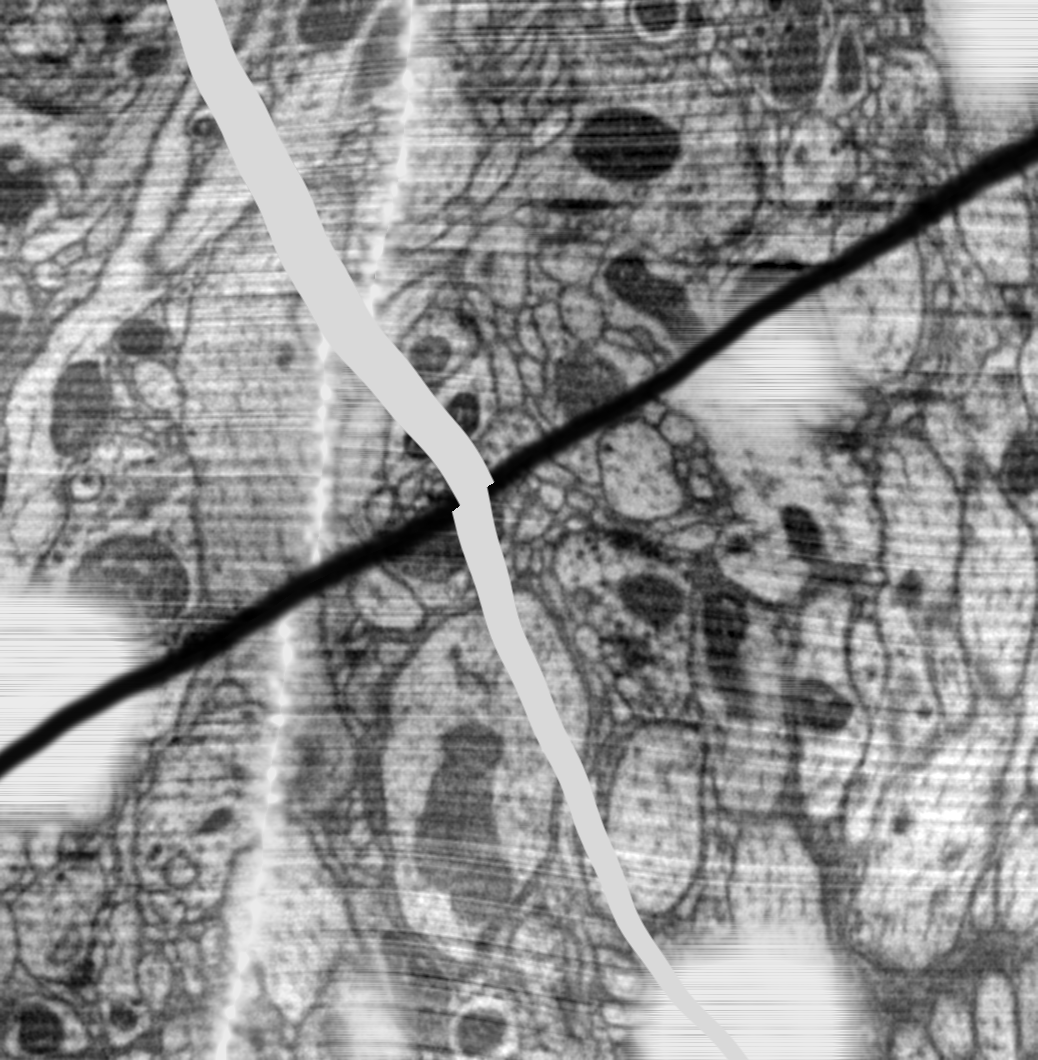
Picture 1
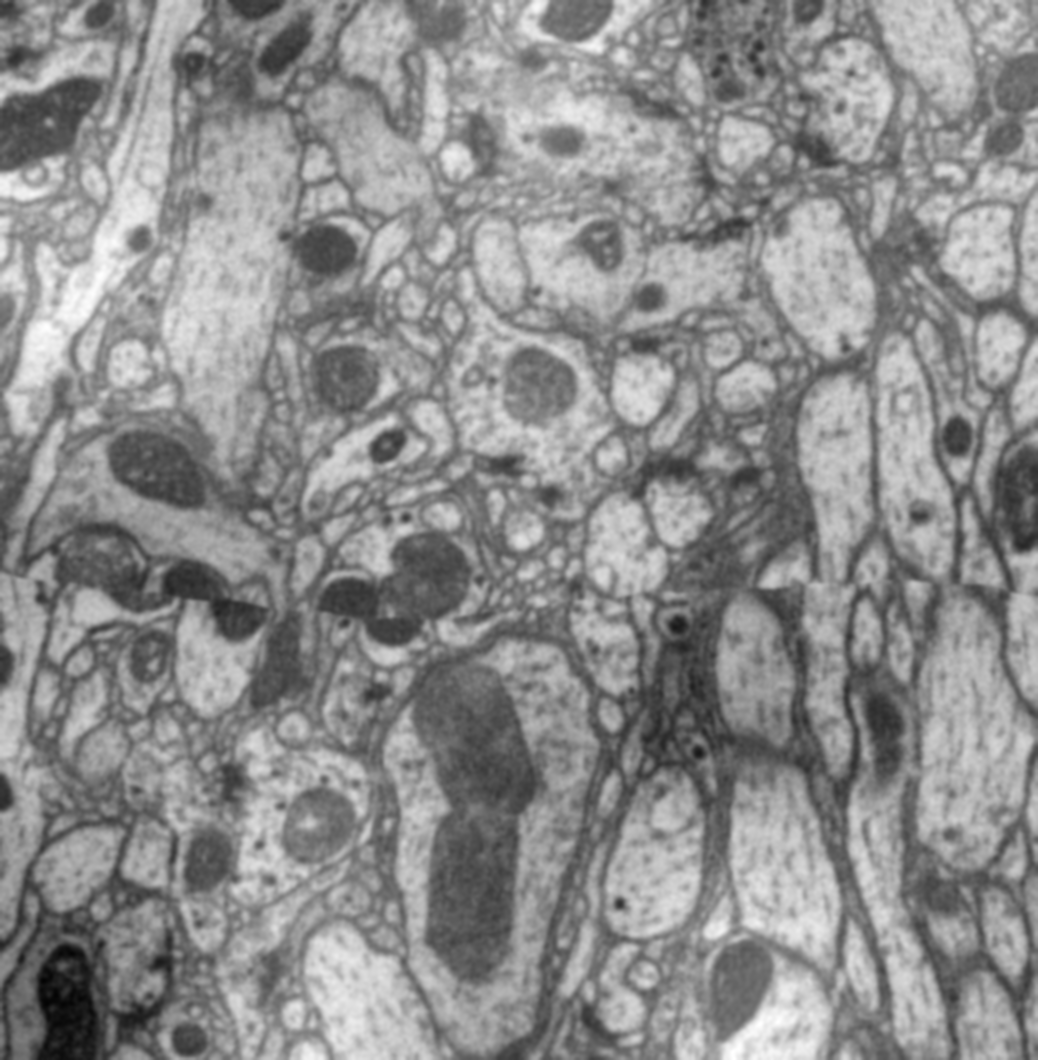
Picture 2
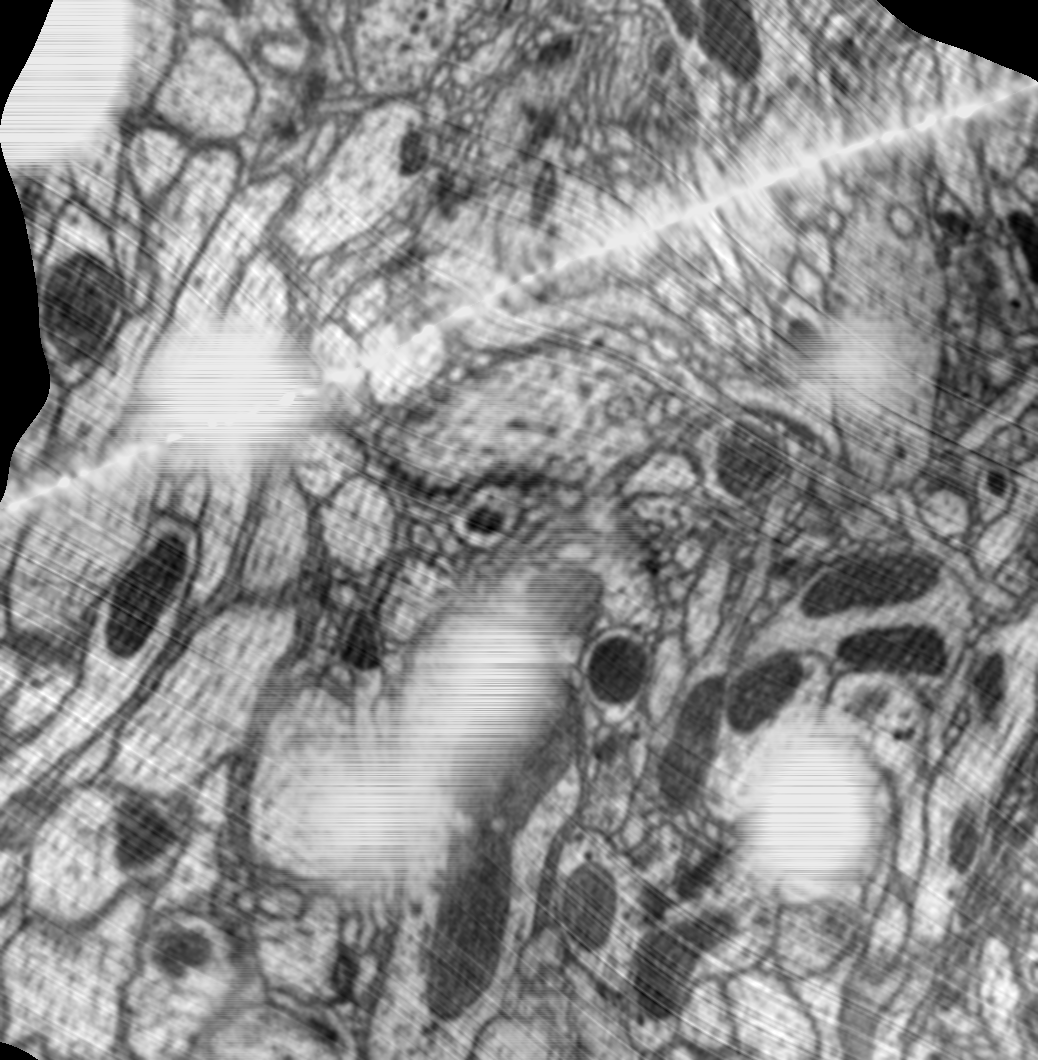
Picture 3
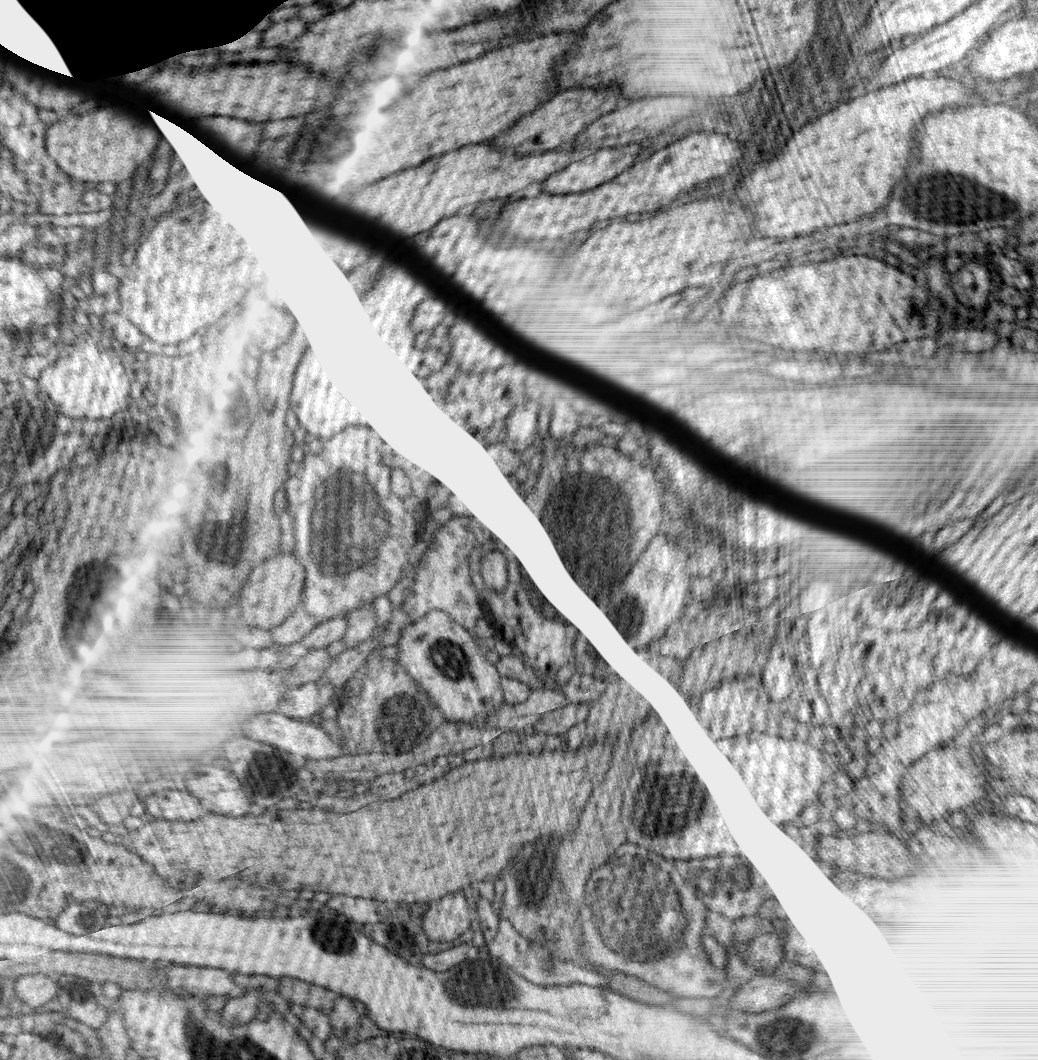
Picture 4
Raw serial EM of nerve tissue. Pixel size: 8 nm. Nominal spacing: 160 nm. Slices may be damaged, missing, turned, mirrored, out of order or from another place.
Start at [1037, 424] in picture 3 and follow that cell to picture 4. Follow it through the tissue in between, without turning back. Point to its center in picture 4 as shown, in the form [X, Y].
[293, 990]

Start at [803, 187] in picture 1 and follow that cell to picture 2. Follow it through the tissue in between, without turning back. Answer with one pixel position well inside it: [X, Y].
[742, 145]

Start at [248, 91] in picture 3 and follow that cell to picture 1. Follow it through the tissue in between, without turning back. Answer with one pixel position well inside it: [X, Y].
[990, 209]

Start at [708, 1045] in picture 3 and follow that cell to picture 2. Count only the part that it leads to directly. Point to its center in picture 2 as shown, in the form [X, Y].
[145, 864]

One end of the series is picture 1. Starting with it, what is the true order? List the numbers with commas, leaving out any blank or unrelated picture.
1, 4, 2, 3

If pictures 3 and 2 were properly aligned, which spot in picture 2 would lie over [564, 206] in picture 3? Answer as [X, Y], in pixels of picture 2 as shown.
[587, 240]

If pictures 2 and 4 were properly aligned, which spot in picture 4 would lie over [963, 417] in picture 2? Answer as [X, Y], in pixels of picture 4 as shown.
[274, 157]

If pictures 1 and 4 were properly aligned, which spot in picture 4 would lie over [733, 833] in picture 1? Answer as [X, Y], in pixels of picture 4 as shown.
[805, 226]

